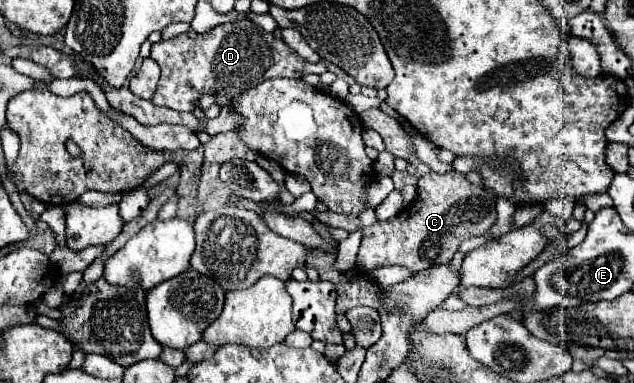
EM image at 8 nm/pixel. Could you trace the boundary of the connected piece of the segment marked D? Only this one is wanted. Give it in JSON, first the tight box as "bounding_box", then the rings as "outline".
{"bounding_box":[151,20,327,112],"outline":[[[249,20],[221,24],[205,34],[189,30],[171,40],[161,40],[153,44],[151,58],[161,66],[159,86],[151,102],[155,102],[155,106],[187,112],[195,110],[195,102],[203,94],[217,94],[223,90],[229,100],[235,100],[243,90],[269,78],[303,78],[305,74],[323,74],[327,70],[323,62],[307,64],[281,38],[275,38]]]}

